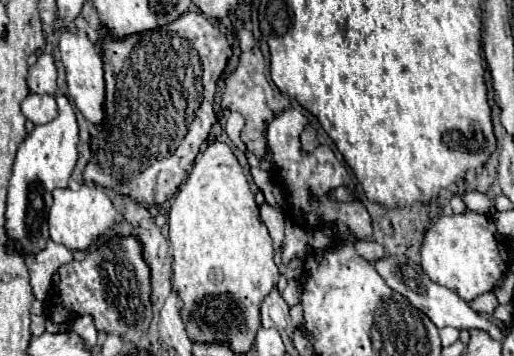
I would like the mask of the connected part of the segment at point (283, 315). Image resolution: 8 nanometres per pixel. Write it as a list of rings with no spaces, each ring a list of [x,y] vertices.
[[[273,287],[273,291],[261,303],[261,327],[275,327],[281,337],[291,337],[291,329],[287,329],[289,321],[289,305],[283,301],[279,289]]]

